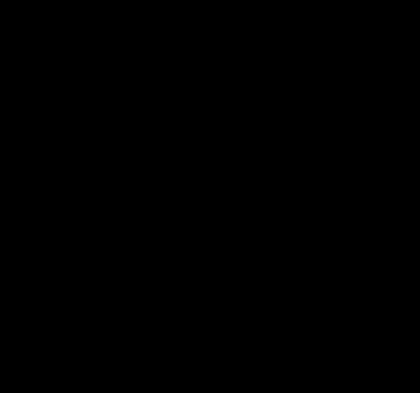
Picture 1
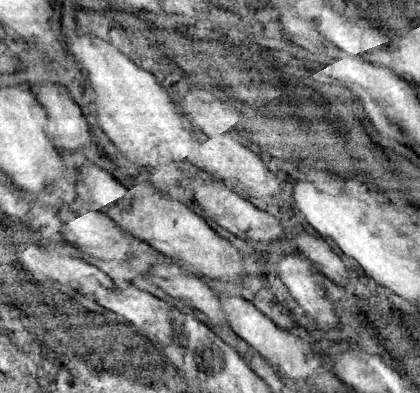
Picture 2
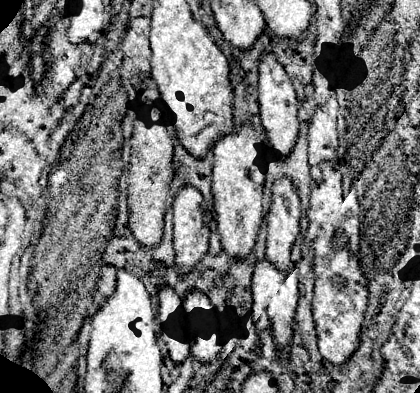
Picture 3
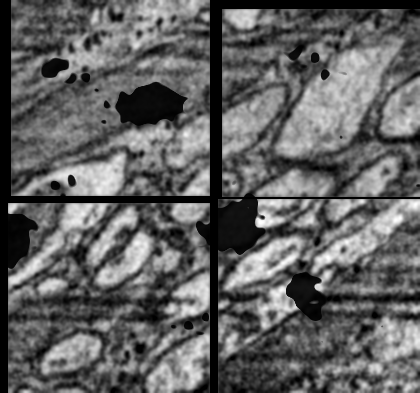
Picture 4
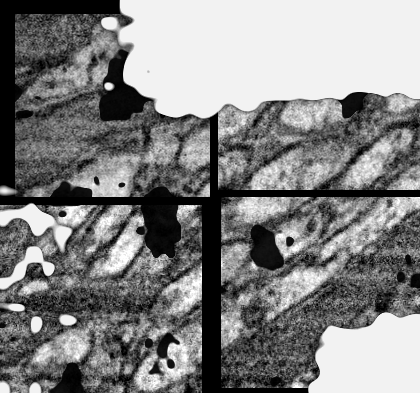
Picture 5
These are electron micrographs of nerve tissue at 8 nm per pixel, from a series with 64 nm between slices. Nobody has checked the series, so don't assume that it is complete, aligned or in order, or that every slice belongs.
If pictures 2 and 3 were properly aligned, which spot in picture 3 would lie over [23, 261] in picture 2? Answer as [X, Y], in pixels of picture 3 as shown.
[339, 103]

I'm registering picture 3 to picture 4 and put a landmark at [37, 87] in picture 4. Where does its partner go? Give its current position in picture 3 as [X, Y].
[10, 294]

